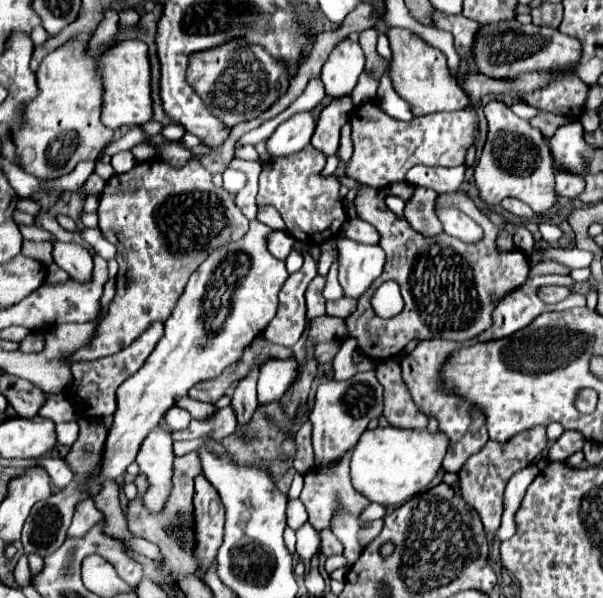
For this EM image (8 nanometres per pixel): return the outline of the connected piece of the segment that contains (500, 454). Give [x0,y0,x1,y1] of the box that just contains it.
[458,427,546,533]

